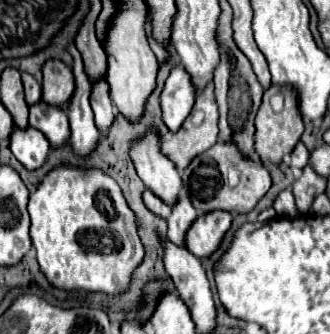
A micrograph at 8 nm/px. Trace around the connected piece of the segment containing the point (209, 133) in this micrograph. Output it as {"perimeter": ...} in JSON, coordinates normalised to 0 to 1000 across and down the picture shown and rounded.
{"perimeter":[[[636,246],[600,287],[576,347],[539,395],[491,419],[491,455],[509,461],[533,503],[552,509],[606,455],[624,455],[661,419],[661,311],[648,293],[648,251]]]}

